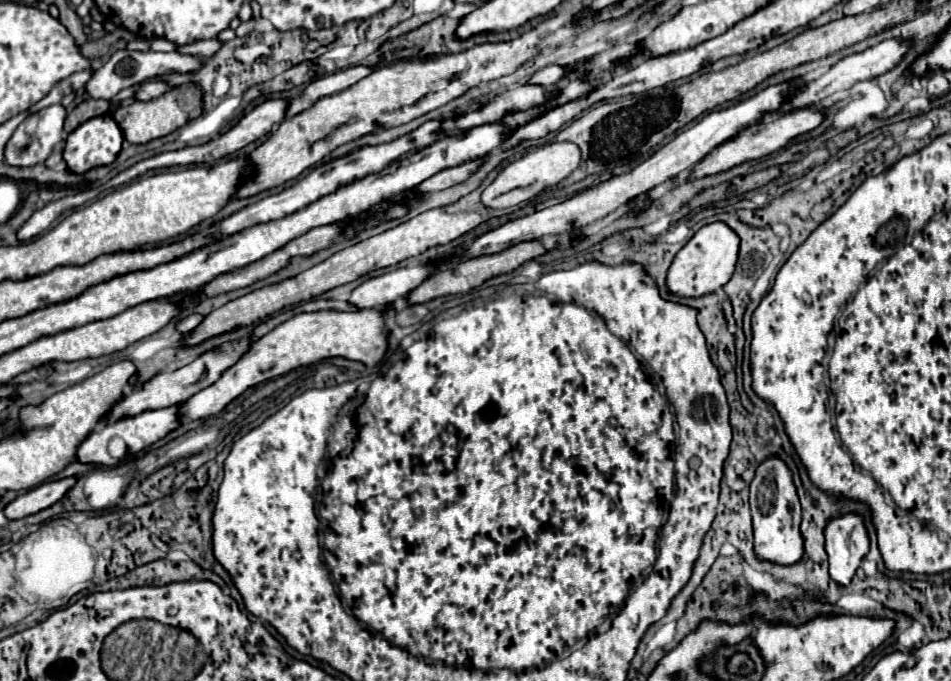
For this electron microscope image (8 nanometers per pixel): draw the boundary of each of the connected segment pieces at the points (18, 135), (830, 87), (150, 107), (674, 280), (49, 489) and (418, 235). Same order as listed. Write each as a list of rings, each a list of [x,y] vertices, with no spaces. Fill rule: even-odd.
[[[51,105],[29,115],[5,145],[5,163],[31,167],[43,163],[61,141],[65,107]]]
[[[885,39],[881,43],[877,43],[875,47],[865,49],[863,53],[857,55],[849,55],[845,59],[841,59],[837,65],[833,65],[825,75],[821,75],[815,81],[807,83],[807,89],[803,89],[803,93],[795,93],[795,97],[791,97],[791,101],[787,101],[787,105],[783,105],[783,111],[789,109],[799,109],[799,107],[811,107],[819,101],[823,101],[825,97],[839,93],[839,91],[847,91],[851,89],[855,83],[863,81],[863,79],[875,79],[887,71],[891,71],[893,67],[897,67],[901,63],[901,59],[907,55],[909,47],[913,45],[913,39]]]
[[[193,83],[183,85],[183,87],[175,87],[165,91],[161,97],[151,99],[147,103],[135,101],[127,107],[119,107],[115,109],[115,121],[119,125],[119,129],[123,131],[123,137],[133,143],[133,145],[141,145],[141,143],[149,143],[151,139],[159,139],[165,137],[169,133],[173,133],[175,129],[179,129],[181,125],[185,125],[187,121],[195,119],[201,115],[201,107],[203,107],[203,95],[201,89]]]
[[[723,223],[701,227],[691,241],[675,255],[667,269],[667,289],[677,297],[701,297],[719,291],[733,275],[739,253],[739,237]]]
[[[67,477],[67,479],[37,485],[35,489],[23,493],[13,503],[9,503],[5,507],[5,515],[7,515],[7,519],[23,519],[27,515],[39,513],[39,511],[51,507],[53,503],[57,503],[59,499],[63,499],[75,483],[77,483],[77,477]]]
[[[489,177],[487,181],[471,191],[469,195],[461,197],[457,203],[453,205],[447,205],[447,207],[437,207],[437,209],[431,209],[431,211],[425,211],[381,235],[375,235],[371,239],[365,239],[353,247],[347,247],[335,255],[331,255],[329,259],[325,259],[323,263],[299,273],[297,277],[291,277],[291,279],[285,279],[281,283],[275,283],[275,285],[269,285],[269,287],[263,287],[263,289],[257,289],[245,297],[239,297],[219,309],[215,309],[213,313],[209,313],[203,323],[199,325],[199,329],[195,329],[193,333],[187,335],[185,343],[187,345],[197,345],[213,335],[221,335],[221,333],[227,333],[235,327],[241,327],[241,325],[251,325],[251,323],[257,323],[261,319],[267,319],[269,315],[281,311],[283,307],[291,307],[291,305],[297,305],[301,301],[309,301],[333,287],[339,287],[339,285],[345,285],[349,281],[355,281],[375,269],[383,269],[383,267],[389,267],[389,265],[397,265],[399,261],[407,259],[407,257],[413,257],[413,255],[419,255],[423,251],[427,251],[429,247],[435,247],[435,245],[447,245],[451,241],[455,241],[457,237],[469,233],[471,229],[475,229],[477,225],[485,223],[487,221],[487,207],[481,207],[481,201],[479,201],[479,195],[481,191],[487,187],[489,183]]]

